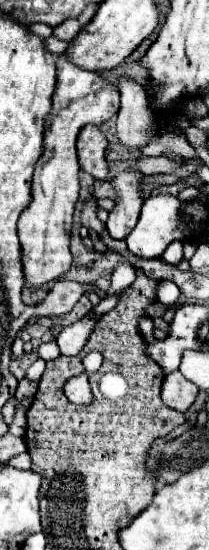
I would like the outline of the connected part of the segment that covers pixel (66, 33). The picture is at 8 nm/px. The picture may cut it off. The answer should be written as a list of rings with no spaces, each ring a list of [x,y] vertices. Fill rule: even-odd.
[[[66,20],[64,24],[56,26],[52,34],[54,34],[56,38],[60,38],[60,40],[66,40],[66,42],[70,42],[72,38],[76,38],[76,34],[78,34],[78,28],[80,28],[78,20]]]

